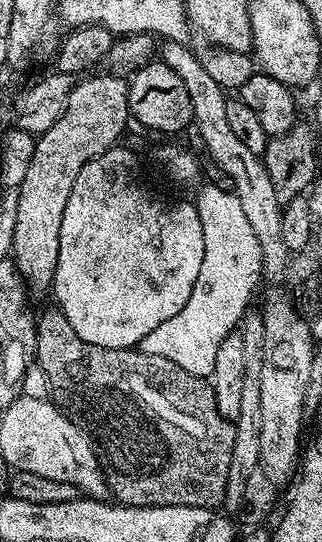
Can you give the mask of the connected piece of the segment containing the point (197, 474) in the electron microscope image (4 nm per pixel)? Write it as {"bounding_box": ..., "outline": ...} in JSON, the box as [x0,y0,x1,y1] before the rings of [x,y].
{"bounding_box":[34,307,235,510],"outline":[[[51,307],[43,317],[41,314],[37,318],[36,328],[38,342],[34,344],[34,357],[37,368],[42,369],[46,376],[49,396],[75,425],[80,426],[83,433],[89,435],[96,442],[97,448],[100,450],[100,464],[106,475],[106,483],[112,497],[114,493],[113,500],[115,502],[123,505],[183,505],[184,507],[204,507],[212,510],[217,510],[223,504],[225,488],[228,484],[228,467],[232,460],[235,422],[226,421],[220,415],[220,411],[216,407],[214,389],[207,378],[192,375],[188,371],[184,371],[184,367],[176,367],[176,363],[172,363],[172,359],[144,353],[138,347],[113,349],[112,347],[96,347],[92,343],[84,343],[84,339],[80,339],[80,335],[76,335],[76,331],[72,331],[68,319],[57,307]]]}

